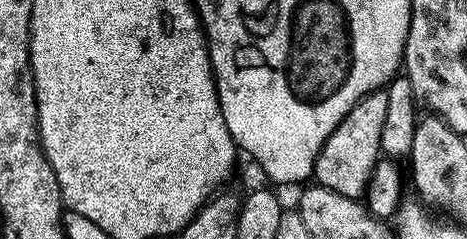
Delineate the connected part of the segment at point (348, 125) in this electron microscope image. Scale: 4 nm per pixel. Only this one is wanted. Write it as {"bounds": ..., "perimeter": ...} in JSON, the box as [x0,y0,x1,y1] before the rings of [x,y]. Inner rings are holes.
{"bounds":[313,88,388,198],"perimeter":[[[385,88],[375,89],[367,97],[358,100],[318,152],[314,161],[313,180],[325,189],[331,189],[345,197],[361,198],[370,184],[370,175],[380,160],[380,131],[384,127],[386,112],[388,95]]]}

